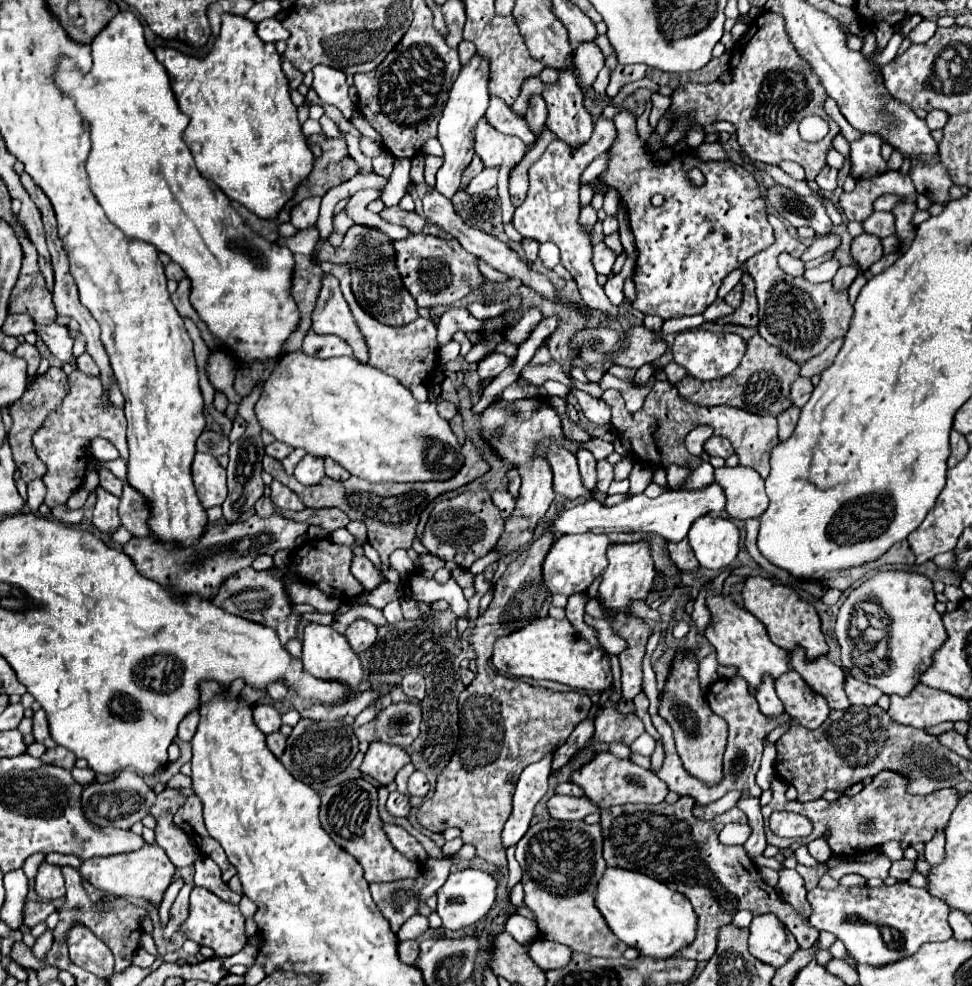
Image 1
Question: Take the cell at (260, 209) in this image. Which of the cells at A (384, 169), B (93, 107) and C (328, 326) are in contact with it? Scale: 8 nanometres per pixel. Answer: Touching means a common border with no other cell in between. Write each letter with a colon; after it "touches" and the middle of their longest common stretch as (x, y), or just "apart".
A: apart
B: touches (174, 95)
C: apart

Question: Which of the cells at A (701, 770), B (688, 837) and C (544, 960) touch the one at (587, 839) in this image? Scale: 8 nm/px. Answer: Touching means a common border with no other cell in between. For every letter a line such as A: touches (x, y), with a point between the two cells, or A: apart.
A: apart
B: touches (602, 846)
C: touches (559, 942)

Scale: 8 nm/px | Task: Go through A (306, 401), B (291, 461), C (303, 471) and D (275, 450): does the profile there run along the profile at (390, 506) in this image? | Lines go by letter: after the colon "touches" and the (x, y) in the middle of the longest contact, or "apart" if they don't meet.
A: touches (413, 481)
B: touches (284, 470)
C: touches (304, 484)
D: touches (273, 457)

